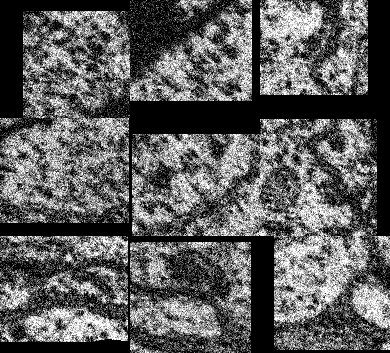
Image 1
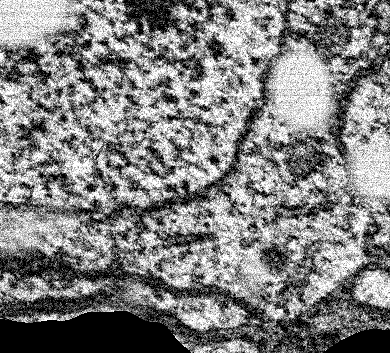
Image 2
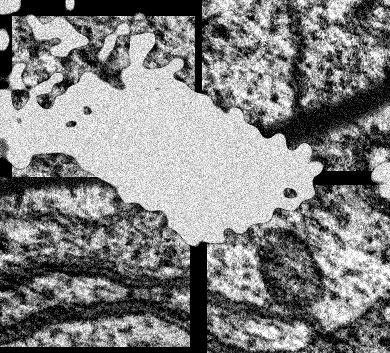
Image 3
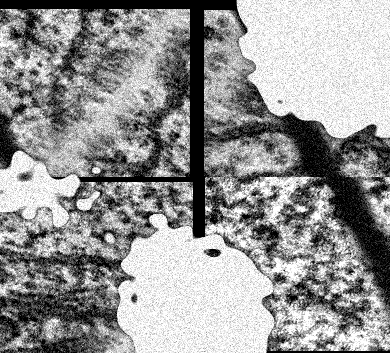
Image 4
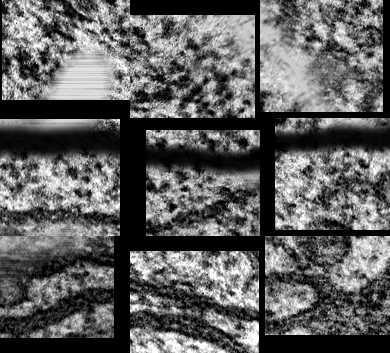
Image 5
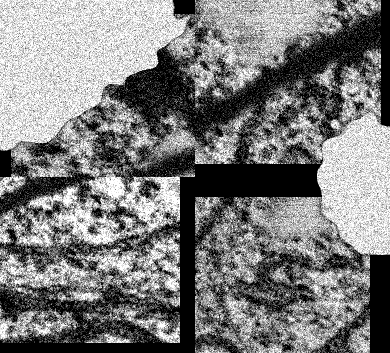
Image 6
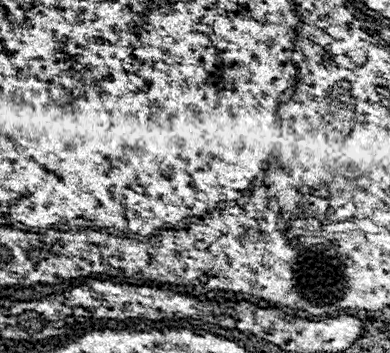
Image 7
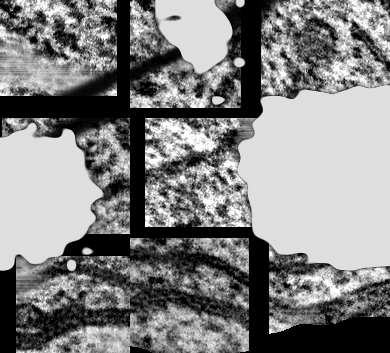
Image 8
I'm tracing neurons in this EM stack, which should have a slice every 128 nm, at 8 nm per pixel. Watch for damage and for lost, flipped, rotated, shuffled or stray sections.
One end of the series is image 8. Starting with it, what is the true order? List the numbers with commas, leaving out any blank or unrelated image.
8, 7, 3, 5, 2, 6, 4, 1

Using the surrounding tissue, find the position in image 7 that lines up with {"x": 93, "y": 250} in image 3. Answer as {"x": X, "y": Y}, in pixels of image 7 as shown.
{"x": 138, "y": 265}

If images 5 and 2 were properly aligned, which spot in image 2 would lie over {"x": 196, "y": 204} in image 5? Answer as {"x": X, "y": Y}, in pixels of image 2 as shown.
{"x": 142, "y": 194}

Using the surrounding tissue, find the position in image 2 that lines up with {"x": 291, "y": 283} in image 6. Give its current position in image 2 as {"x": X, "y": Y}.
{"x": 298, "y": 233}

